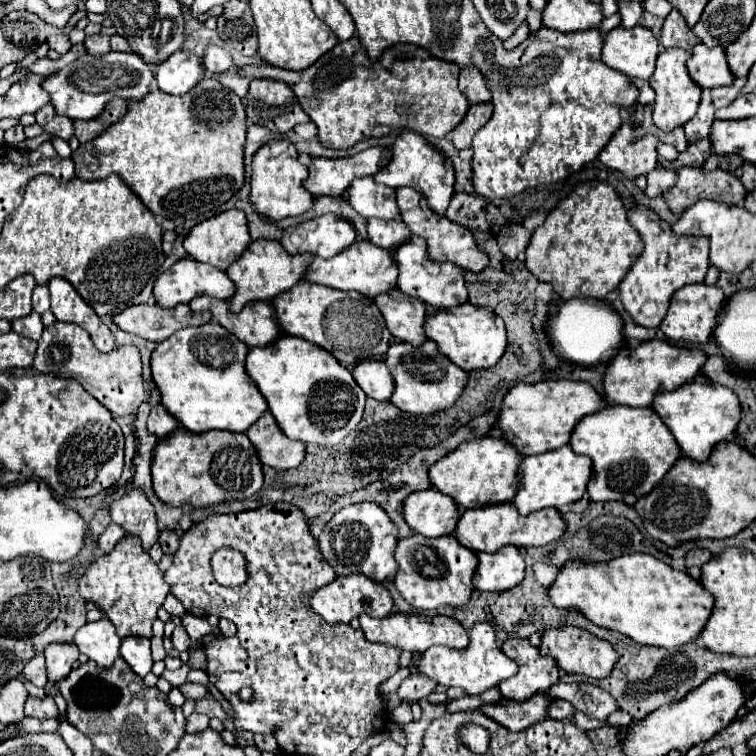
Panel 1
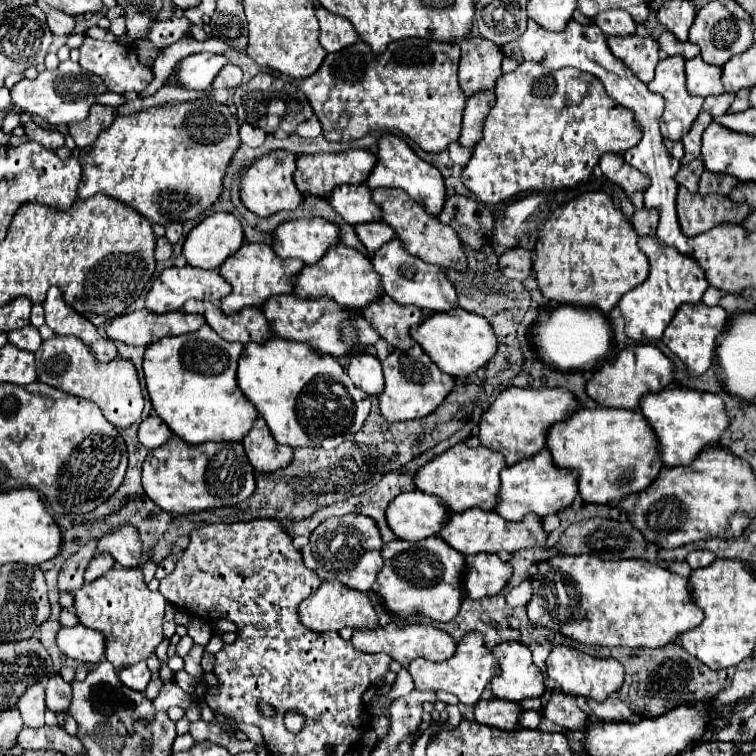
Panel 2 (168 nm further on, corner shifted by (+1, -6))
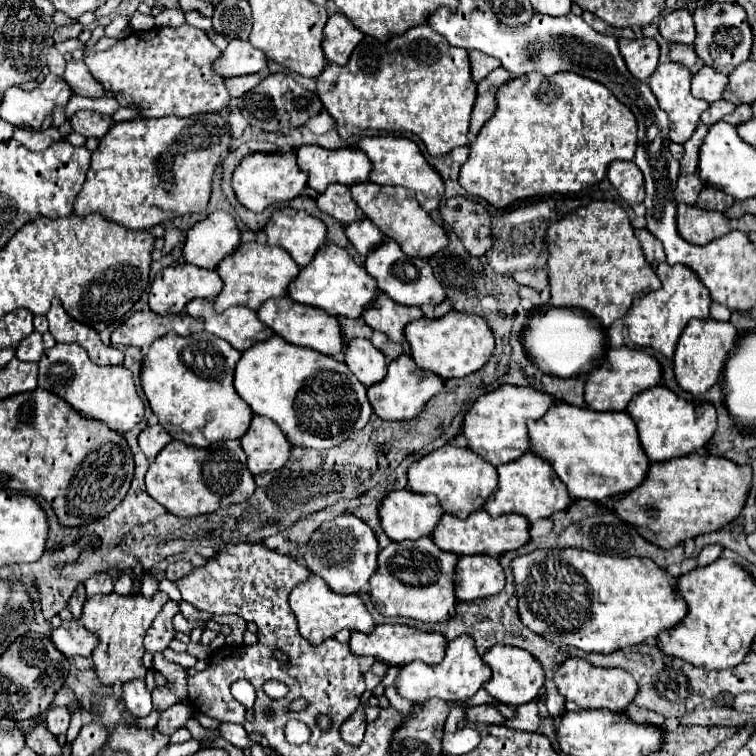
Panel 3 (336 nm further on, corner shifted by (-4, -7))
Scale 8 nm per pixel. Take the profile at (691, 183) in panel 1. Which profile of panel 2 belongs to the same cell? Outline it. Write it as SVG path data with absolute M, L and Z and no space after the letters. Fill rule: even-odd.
M684 187L678 189L678 221L682 227L682 233L686 237L700 235L720 223L744 223L744 219L750 215L750 207L746 203L734 205L730 199L722 195L692 195ZM696 205L702 205L704 209L696 209Z

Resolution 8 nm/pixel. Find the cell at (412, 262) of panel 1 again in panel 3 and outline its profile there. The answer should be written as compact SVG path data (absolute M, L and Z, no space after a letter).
M389 240L387 244L383 242L379 248L369 252L369 256L365 258L365 270L377 280L379 290L385 292L387 296L391 296L399 304L405 304L405 306L433 304L433 306L437 306L437 304L445 302L445 298L447 298L445 290L441 288L441 284L433 276L429 262L423 258L405 256L401 252L401 248L397 248L395 240Z

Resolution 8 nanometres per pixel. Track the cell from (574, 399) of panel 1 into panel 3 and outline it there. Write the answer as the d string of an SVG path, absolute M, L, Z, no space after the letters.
M501 386L493 390L491 394L481 396L471 410L465 414L463 422L463 434L469 442L469 448L491 462L493 466L511 462L521 458L525 452L531 450L529 442L529 432L527 432L527 422L529 420L539 420L545 416L549 408L553 408L555 398L551 394L533 390L533 388L521 388L521 386Z

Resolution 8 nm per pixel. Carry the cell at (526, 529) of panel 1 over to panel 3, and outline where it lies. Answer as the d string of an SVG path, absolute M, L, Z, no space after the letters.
M483 508L477 512L471 512L469 518L461 520L453 514L443 514L441 522L437 524L437 528L433 530L431 538L435 540L435 544L441 550L447 552L455 552L459 556L465 554L489 554L489 556L501 556L507 550L517 550L521 546L525 546L531 536L529 536L529 520L521 514L513 514L513 516L499 516L499 518L491 518Z

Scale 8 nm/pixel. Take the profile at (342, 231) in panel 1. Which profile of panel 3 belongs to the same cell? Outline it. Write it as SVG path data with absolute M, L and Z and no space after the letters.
M281 208L273 212L271 220L265 226L265 234L269 246L285 248L291 258L303 268L325 244L327 226L323 220L313 218L303 210Z

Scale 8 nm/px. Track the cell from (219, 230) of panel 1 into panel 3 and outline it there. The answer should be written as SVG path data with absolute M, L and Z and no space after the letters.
M213 212L187 232L183 256L193 266L215 270L239 246L241 234L233 216L229 212Z

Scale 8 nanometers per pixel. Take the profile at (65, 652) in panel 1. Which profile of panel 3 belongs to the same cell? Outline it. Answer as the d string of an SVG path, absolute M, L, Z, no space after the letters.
M49 706L47 708L49 732L53 732L53 736L65 734L69 728L69 718L71 718L71 714L69 714L67 706Z

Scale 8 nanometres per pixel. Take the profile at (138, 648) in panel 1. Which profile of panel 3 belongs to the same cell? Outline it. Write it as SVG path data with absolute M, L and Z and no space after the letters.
M145 678L125 682L123 684L123 700L127 704L127 710L133 712L133 716L147 716L153 710L151 692L147 690Z

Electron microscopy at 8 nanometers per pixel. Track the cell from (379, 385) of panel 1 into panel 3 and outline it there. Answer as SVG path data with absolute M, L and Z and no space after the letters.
M361 338L349 342L345 352L345 364L367 388L381 382L381 378L385 378L387 374L387 360L383 352L377 350L369 340Z

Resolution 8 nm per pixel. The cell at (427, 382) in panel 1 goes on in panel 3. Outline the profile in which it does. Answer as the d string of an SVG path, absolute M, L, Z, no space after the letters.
M401 354L387 368L387 376L377 384L367 388L367 396L373 404L373 412L383 420L413 420L417 418L425 404L445 390L445 380L429 370L421 370L409 354Z

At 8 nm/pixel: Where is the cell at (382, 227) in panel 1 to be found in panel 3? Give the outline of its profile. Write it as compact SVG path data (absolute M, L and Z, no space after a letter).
M363 218L359 222L345 226L345 234L361 256L367 256L369 252L373 252L373 248L377 248L381 242L385 242L381 230L369 218Z

